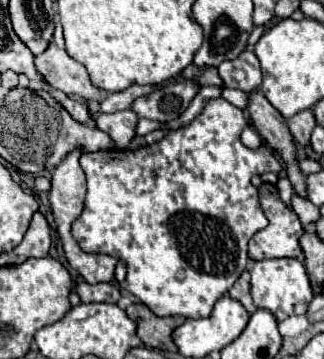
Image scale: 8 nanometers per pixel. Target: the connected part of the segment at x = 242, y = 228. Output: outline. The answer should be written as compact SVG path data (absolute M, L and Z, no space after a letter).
M216 98L216 100L208 102L208 106L192 120L190 126L166 134L162 140L154 142L152 146L140 148L136 152L126 152L126 150L122 150L122 152L120 150L98 151L86 152L86 154L80 156L80 166L86 172L88 190L86 190L86 198L84 198L84 210L72 224L72 236L76 238L76 242L80 244L80 248L84 252L108 254L108 256L114 256L116 260L120 260L120 258L126 260L126 280L122 284L122 290L132 292L156 316L176 316L176 314L180 314L180 316L186 316L186 318L206 318L212 312L216 300L220 296L224 296L230 290L230 286L238 280L238 276L244 272L246 260L248 260L248 240L256 232L260 232L262 228L268 226L268 218L264 216L264 210L260 208L260 202L258 202L258 190L252 186L250 178L254 174L262 174L262 172L280 172L282 166L280 166L278 158L274 156L274 152L268 146L262 144L256 152L256 150L246 148L240 142L240 134L246 126L248 126L248 122L246 122L244 112L240 108L228 104L224 98Z

